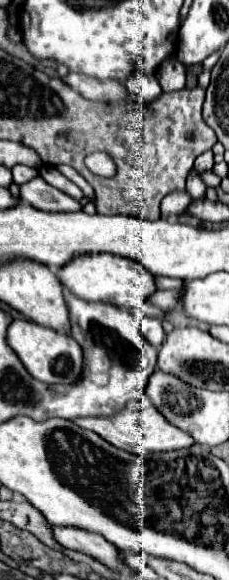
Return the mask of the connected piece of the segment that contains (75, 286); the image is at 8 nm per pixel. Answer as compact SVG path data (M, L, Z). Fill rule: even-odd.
M80 254L68 260L64 266L56 270L58 280L64 288L88 302L108 302L114 306L134 306L142 308L146 298L156 290L154 276L142 268L136 260L128 260L116 254Z

